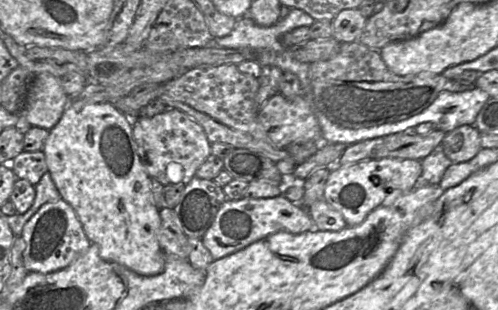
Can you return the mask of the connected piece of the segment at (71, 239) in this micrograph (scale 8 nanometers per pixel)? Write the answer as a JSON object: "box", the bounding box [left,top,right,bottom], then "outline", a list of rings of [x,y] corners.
{"box":[20,198,91,274],"outline":[[[62,198],[42,205],[24,225],[20,236],[25,241],[23,262],[26,270],[42,274],[68,267],[82,256],[91,244],[76,212]]]}

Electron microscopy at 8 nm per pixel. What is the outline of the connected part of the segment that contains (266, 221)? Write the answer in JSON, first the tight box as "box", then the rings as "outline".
{"box":[201,194,314,260],"outline":[[[282,194],[272,198],[227,199],[201,240],[213,259],[217,260],[278,232],[301,234],[313,229],[314,222],[308,211],[301,205],[292,203]]]}

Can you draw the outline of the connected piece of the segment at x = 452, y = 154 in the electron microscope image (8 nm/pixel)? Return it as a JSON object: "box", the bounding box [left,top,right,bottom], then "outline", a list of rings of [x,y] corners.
{"box":[441,125,482,163],"outline":[[[462,125],[447,132],[441,144],[445,155],[453,163],[469,161],[482,148],[481,134],[474,125]]]}

